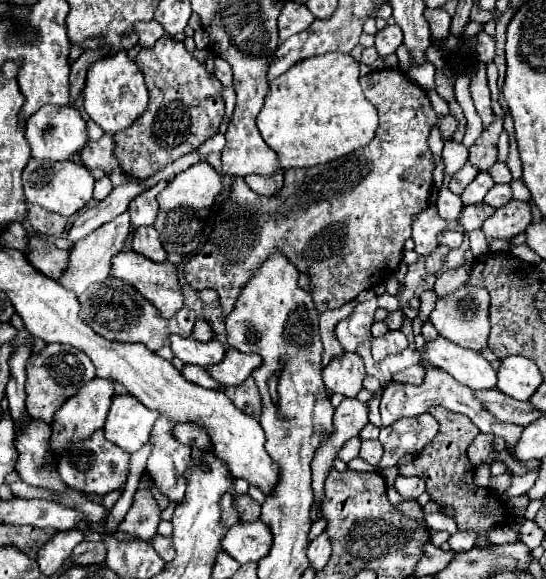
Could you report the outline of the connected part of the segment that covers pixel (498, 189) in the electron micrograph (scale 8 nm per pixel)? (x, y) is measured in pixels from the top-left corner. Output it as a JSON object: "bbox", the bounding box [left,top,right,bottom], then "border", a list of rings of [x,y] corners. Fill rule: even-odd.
{"bbox":[483,184,511,208],"border":[[[495,184],[495,186],[487,192],[483,204],[493,206],[493,208],[499,208],[499,206],[507,204],[509,200],[511,200],[511,188],[509,188],[509,184]]]}

